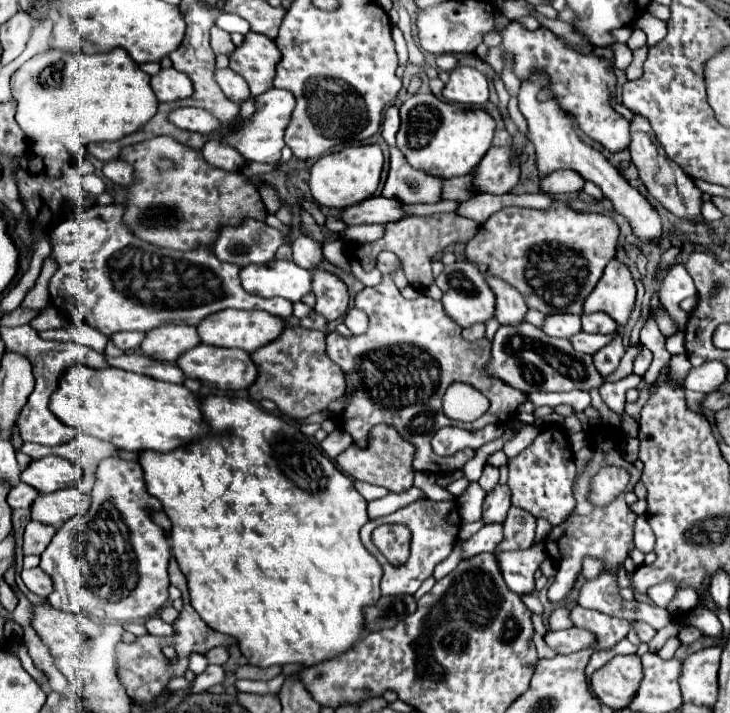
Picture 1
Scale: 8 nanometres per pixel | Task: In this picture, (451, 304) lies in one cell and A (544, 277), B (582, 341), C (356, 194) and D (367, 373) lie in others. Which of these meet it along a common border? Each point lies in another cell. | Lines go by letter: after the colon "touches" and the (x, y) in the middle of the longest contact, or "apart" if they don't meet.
A: touches (474, 263)
B: apart
C: apart
D: touches (450, 316)

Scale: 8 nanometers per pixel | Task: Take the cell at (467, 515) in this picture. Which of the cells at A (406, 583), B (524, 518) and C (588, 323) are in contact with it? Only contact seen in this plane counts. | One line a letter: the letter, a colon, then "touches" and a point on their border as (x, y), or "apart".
A: touches (458, 511)
B: apart
C: apart

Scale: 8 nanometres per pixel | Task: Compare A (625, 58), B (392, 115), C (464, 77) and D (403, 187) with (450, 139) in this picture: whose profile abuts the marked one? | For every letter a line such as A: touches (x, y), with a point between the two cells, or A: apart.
A: apart
B: touches (399, 125)
C: touches (459, 104)
D: touches (413, 166)

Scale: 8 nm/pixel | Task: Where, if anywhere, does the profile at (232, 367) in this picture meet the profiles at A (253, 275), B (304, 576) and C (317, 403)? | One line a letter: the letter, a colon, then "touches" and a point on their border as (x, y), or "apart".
A: apart
B: touches (224, 392)
C: touches (257, 370)

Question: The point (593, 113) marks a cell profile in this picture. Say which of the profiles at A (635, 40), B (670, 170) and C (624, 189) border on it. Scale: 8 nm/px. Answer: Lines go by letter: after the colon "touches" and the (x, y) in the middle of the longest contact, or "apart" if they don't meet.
A: apart
B: touches (629, 135)
C: touches (550, 94)

